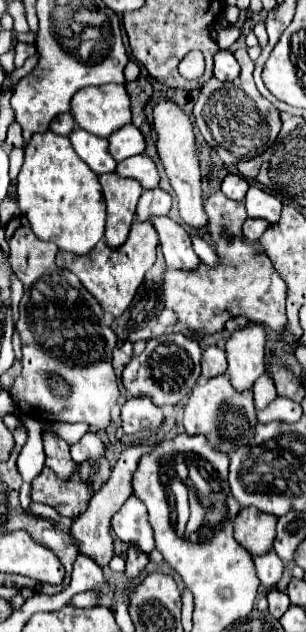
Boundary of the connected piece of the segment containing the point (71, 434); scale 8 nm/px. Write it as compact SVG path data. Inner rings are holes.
M42 422L42 432L46 430L54 430L58 438L62 438L64 442L68 442L70 446L76 444L86 432L88 432L88 426L86 424L72 424L72 422L52 422L47 424Z

